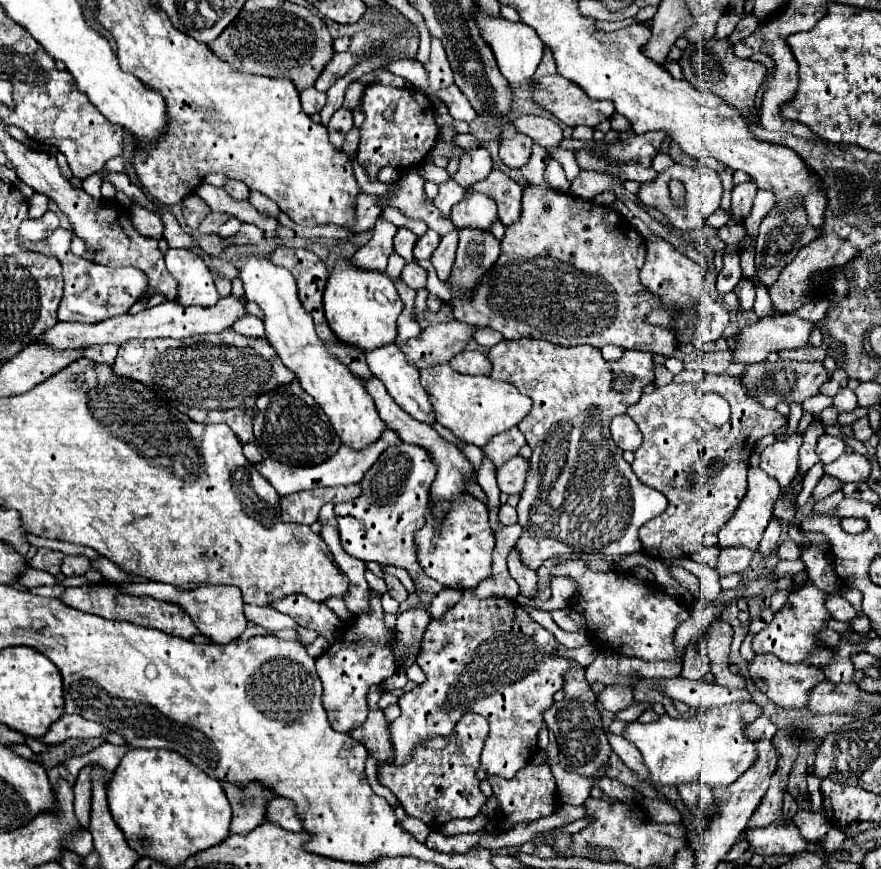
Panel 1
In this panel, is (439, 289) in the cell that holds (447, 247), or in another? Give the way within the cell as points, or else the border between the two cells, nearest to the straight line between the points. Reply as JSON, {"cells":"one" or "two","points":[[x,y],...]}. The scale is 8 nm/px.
{"cells":"two","points":[[430,260],[432,262],[432,265],[434,265],[434,267],[436,268],[436,273],[437,276],[440,278],[440,281],[445,282]]}

